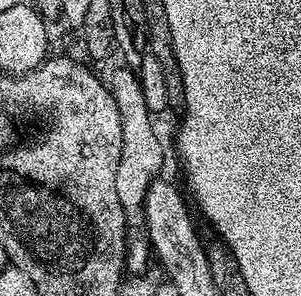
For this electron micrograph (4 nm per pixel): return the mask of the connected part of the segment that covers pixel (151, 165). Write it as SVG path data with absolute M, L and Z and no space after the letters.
M120 66L111 72L109 87L113 94L113 102L117 102L117 110L121 114L121 130L123 145L119 151L119 161L115 171L117 198L121 202L128 225L143 224L143 203L149 186L160 175L163 168L163 144L157 133L151 129L153 114L147 109L143 87L138 75L127 66Z

